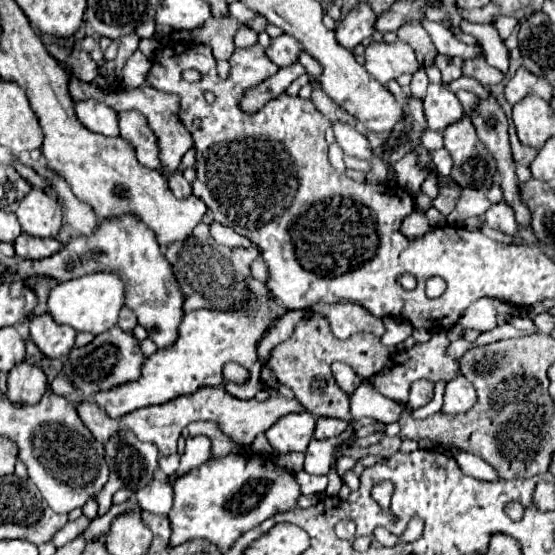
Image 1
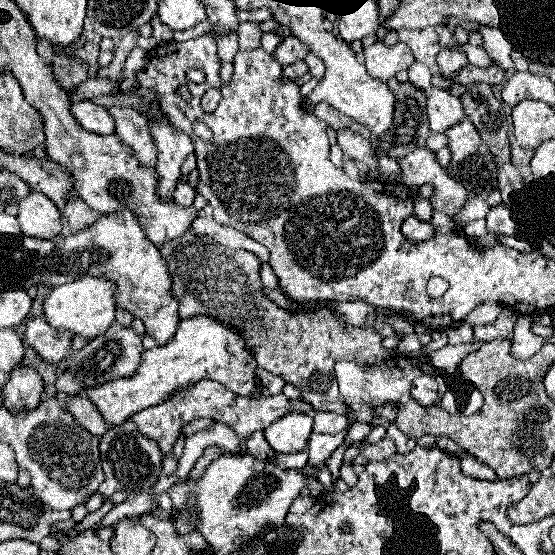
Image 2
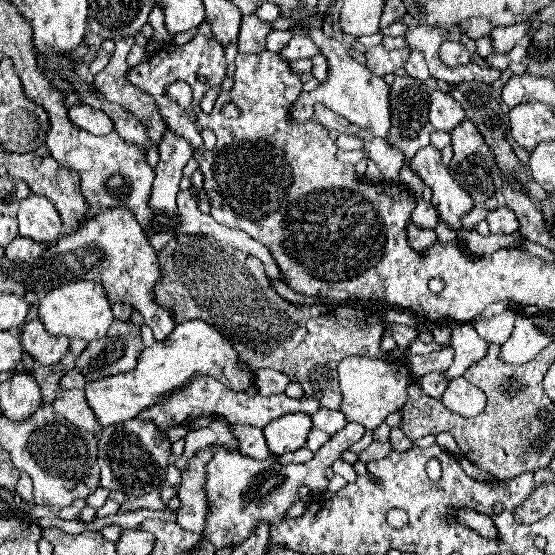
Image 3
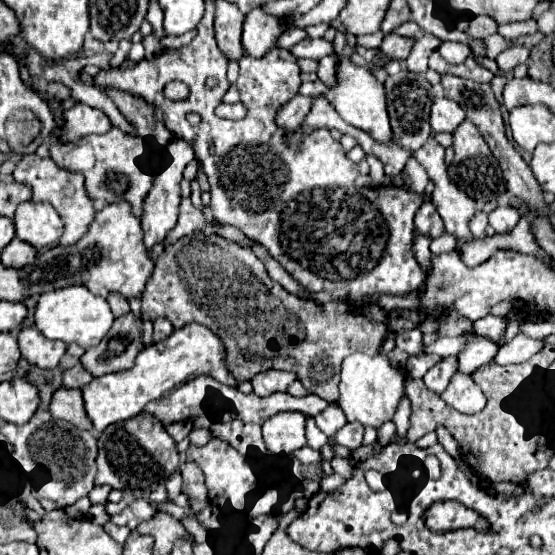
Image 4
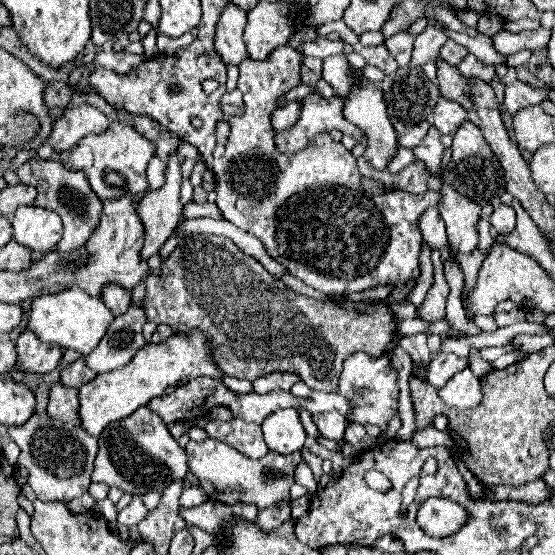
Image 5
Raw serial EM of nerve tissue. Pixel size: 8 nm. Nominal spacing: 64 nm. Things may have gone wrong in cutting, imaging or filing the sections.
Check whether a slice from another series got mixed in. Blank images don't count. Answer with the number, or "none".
none

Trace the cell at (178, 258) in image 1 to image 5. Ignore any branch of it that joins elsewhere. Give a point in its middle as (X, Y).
(256, 326)

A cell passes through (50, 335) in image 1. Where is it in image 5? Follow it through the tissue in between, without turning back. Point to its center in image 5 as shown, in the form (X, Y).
(34, 358)

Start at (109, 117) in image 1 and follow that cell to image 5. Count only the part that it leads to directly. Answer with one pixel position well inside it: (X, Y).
(78, 121)

